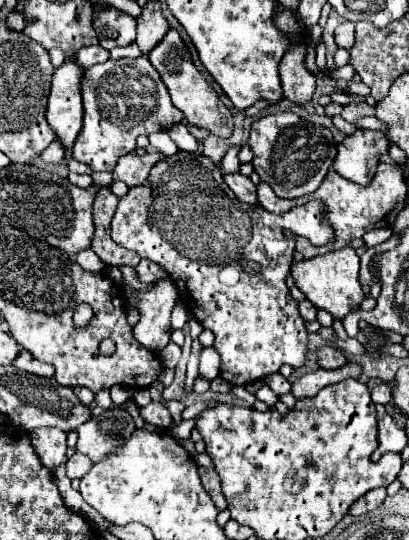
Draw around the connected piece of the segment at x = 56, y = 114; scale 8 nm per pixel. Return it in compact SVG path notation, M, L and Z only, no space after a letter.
M74 58L66 60L60 68L56 68L52 76L46 120L56 132L56 138L64 142L66 148L72 148L72 142L82 128L82 78L84 68L78 66Z

